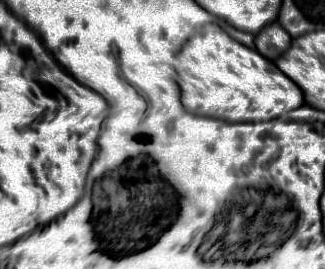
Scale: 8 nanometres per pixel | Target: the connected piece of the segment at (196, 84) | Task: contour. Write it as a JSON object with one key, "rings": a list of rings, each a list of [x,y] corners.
{"rings":[[[217,23],[199,27],[197,33],[183,45],[183,49],[175,57],[175,71],[181,77],[181,103],[185,111],[193,115],[225,119],[229,123],[255,123],[281,117],[283,113],[289,113],[305,103],[301,89],[289,77],[285,77],[273,61],[265,59],[255,49],[249,49],[231,39]]]}

